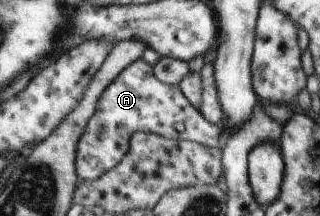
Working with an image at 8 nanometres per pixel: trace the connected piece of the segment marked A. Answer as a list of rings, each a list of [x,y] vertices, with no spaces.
[[[143,59],[130,64],[108,86],[82,134],[77,149],[77,172],[81,181],[96,181],[110,170],[116,169],[131,150],[131,139],[137,133],[152,133],[176,141],[196,142],[219,147],[223,128],[207,122],[199,110],[192,108],[177,85],[159,80],[155,68]]]

